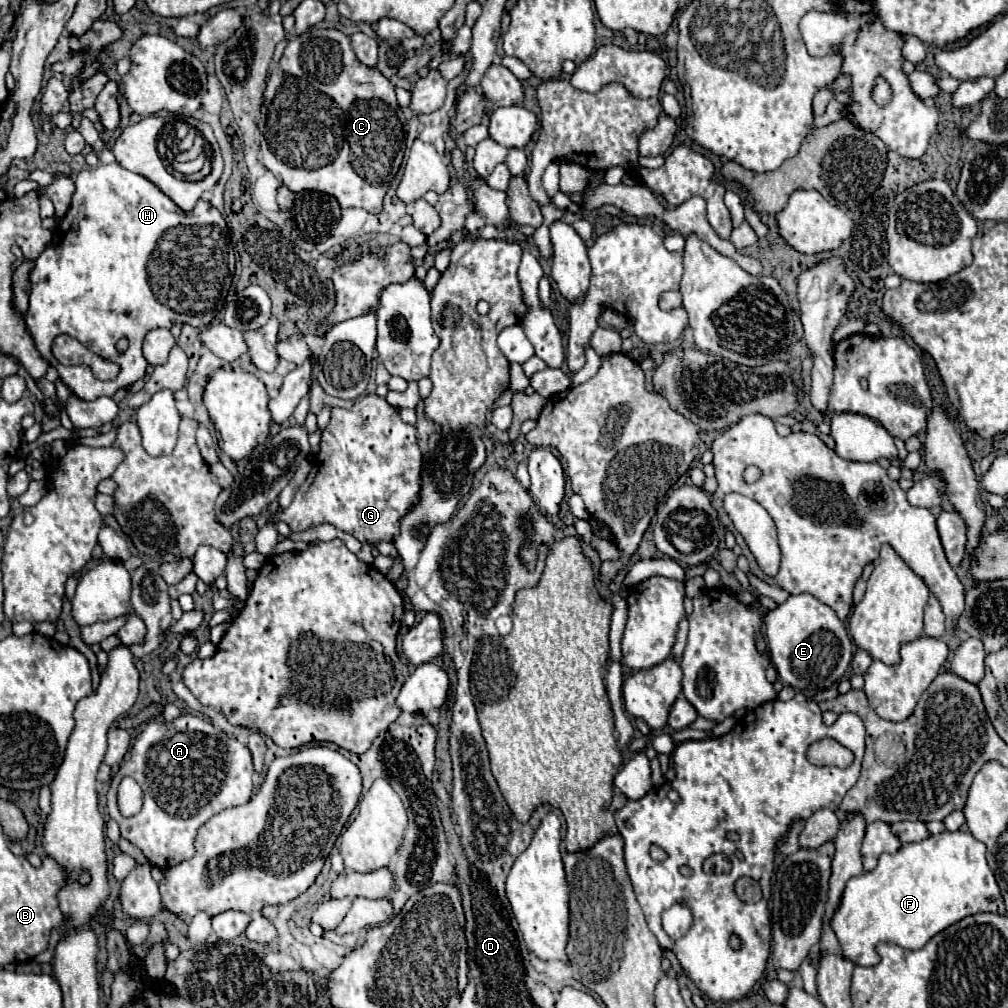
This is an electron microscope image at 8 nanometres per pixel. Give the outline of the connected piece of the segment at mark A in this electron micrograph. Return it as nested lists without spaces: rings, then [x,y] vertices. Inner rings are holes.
[[[183,714],[175,722],[147,724],[147,728],[135,740],[129,760],[125,760],[119,772],[111,778],[111,786],[107,792],[107,808],[109,808],[109,816],[121,828],[121,838],[137,846],[149,858],[151,864],[167,870],[171,866],[177,866],[183,860],[193,858],[195,856],[193,842],[195,842],[197,830],[221,810],[245,804],[251,798],[251,790],[253,790],[253,762],[251,762],[249,748],[239,740],[227,736],[223,730],[217,730],[207,718]],[[125,776],[131,776],[143,788],[143,794],[145,794],[143,810],[131,818],[123,818],[117,806],[117,788]]]

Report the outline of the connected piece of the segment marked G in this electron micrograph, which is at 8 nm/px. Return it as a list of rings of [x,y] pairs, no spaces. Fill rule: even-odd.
[[[369,394],[351,408],[333,408],[311,474],[295,492],[291,506],[275,512],[273,520],[285,522],[291,532],[329,522],[355,536],[361,542],[357,558],[371,564],[373,548],[383,540],[395,540],[399,536],[399,520],[415,508],[421,466],[423,456],[417,446],[415,426],[403,422],[385,398]]]

